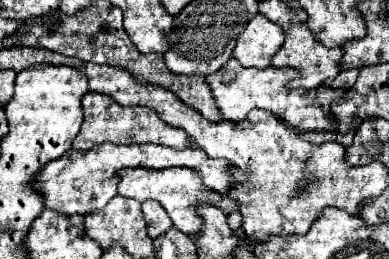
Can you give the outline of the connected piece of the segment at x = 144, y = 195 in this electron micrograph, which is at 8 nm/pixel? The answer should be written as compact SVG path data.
M126 169L118 175L122 177L118 183L118 195L136 199L140 203L144 203L148 199L158 201L166 209L174 227L186 235L196 235L202 225L202 221L198 221L198 213L194 213L194 205L198 201L214 201L214 205L218 205L224 213L238 211L238 205L234 205L234 201L230 197L210 197L210 193L206 193L206 189L202 189L202 181L198 181L198 173L190 173L190 169L162 169L162 171L154 171L154 173L150 173L146 169Z

